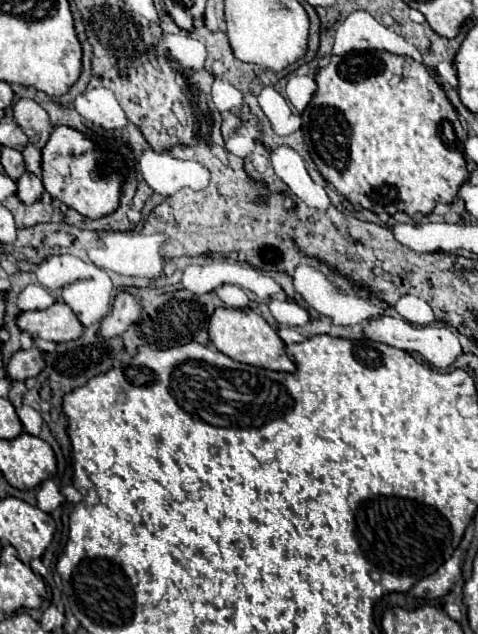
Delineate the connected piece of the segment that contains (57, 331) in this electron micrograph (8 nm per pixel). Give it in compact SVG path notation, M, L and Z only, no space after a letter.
M56 302L46 310L22 312L18 318L20 330L32 334L32 338L54 340L54 342L70 342L78 340L84 326L72 312L72 308L64 302Z

